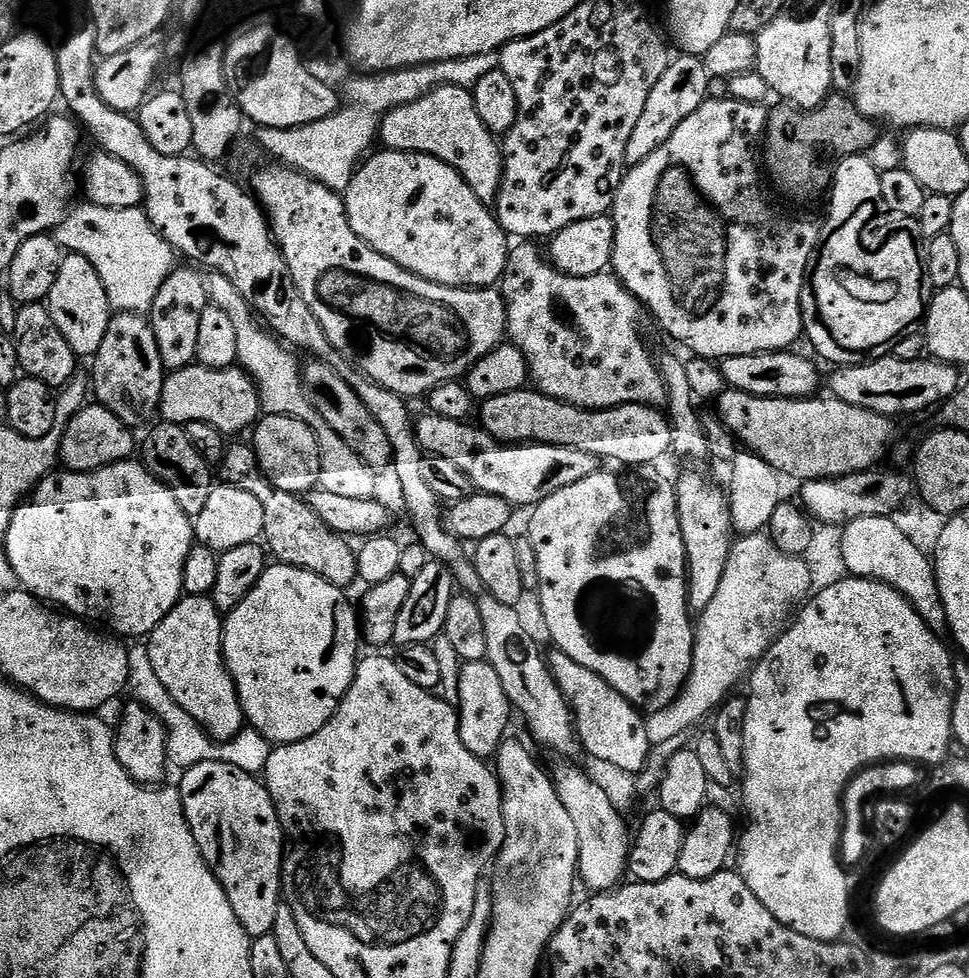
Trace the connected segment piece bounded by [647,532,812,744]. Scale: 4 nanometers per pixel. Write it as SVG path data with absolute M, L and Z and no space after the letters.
M764 532L739 537L726 558L722 583L710 606L699 613L688 681L676 701L647 717L650 742L656 744L683 732L691 733L695 724L702 723L708 715L709 719L733 695L732 687L756 667L794 609L811 592L810 570L804 559L780 552L771 535Z

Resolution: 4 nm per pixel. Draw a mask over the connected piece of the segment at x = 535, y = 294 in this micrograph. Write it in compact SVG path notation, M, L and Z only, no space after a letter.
M520 242L517 244L520 245L517 248L515 245L508 253L506 270L502 277L504 301L508 303L508 330L506 336L515 348L522 350L522 354L526 354L531 383L539 391L554 397L555 400L561 400L579 408L617 408L623 404L648 404L651 408L660 408L667 405L668 391L664 385L663 378L660 377L657 361L654 359L654 356L652 360L647 346L644 345L643 338L640 337L640 312L642 313L642 305L636 297L628 293L627 286L621 280L616 279L615 275L609 274L607 271L600 272L596 276L571 276L565 272L560 272L553 266L551 259L545 253L543 256L532 245L535 243Z

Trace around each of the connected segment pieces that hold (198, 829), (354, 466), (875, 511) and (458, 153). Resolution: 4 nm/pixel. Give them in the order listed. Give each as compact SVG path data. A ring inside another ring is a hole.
M207 760L185 768L181 776L184 777L178 781L178 787L182 806L186 822L194 834L194 842L198 842L198 850L202 850L205 862L214 866L222 890L226 890L226 898L249 936L269 935L274 918L278 918L278 910L282 907L286 837L267 788L253 773L217 760Z
M217 272L211 273L206 280L209 301L218 310L223 310L234 322L234 330L238 330L240 349L236 355L236 364L248 373L248 377L256 384L260 395L260 410L264 416L289 416L301 420L316 435L320 447L320 483L319 487L330 490L330 494L338 494L341 498L373 498L376 492L377 473L334 430L330 430L326 418L314 410L304 392L304 377L301 361L291 356L293 353L258 319L252 305L247 304L238 294L238 289L230 278Z
M879 467L868 468L845 476L834 476L827 480L809 480L803 485L799 499L802 507L813 521L821 524L843 526L858 518L892 516L913 495L914 484L900 472L880 472Z
M442 86L401 108L387 112L378 124L378 140L393 152L417 152L438 158L450 165L474 190L474 198L495 205L504 173L501 141L478 118L471 91L458 86Z

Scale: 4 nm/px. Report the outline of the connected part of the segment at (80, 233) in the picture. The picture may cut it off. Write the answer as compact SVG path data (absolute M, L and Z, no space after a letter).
M87 202L81 205L81 208L73 207L65 215L64 221L54 229L56 241L65 253L84 255L89 260L91 266L94 266L94 270L97 271L102 286L105 287L111 307L116 312L147 313L151 309L162 282L173 270L174 249L154 230L154 226L148 221L148 213L143 207L106 210L102 206L94 206Z

